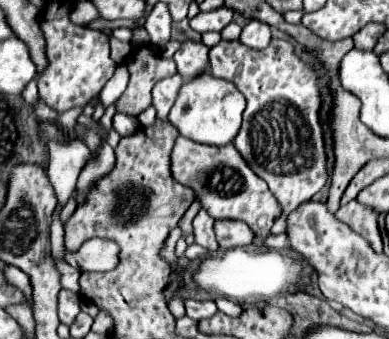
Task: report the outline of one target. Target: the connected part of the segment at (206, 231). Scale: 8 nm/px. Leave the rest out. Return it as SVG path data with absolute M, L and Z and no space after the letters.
M200 209L198 215L194 217L194 237L196 243L208 251L216 251L220 247L212 227L214 227L214 219L204 209Z

